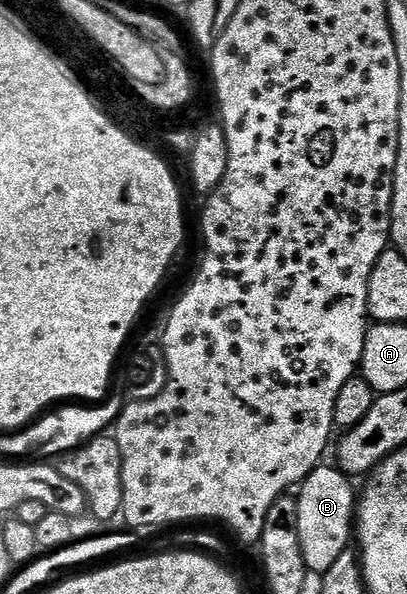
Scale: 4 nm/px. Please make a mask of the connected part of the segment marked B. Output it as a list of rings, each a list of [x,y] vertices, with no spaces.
[[[320,465],[310,471],[297,491],[297,530],[301,553],[308,571],[325,572],[333,569],[337,557],[349,550],[353,539],[353,524],[357,519],[357,487],[338,466]]]

